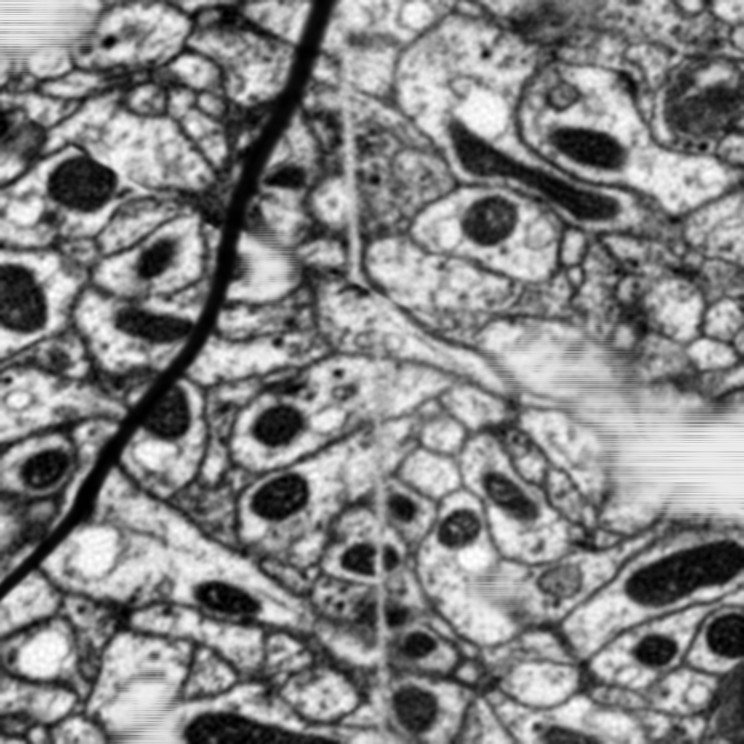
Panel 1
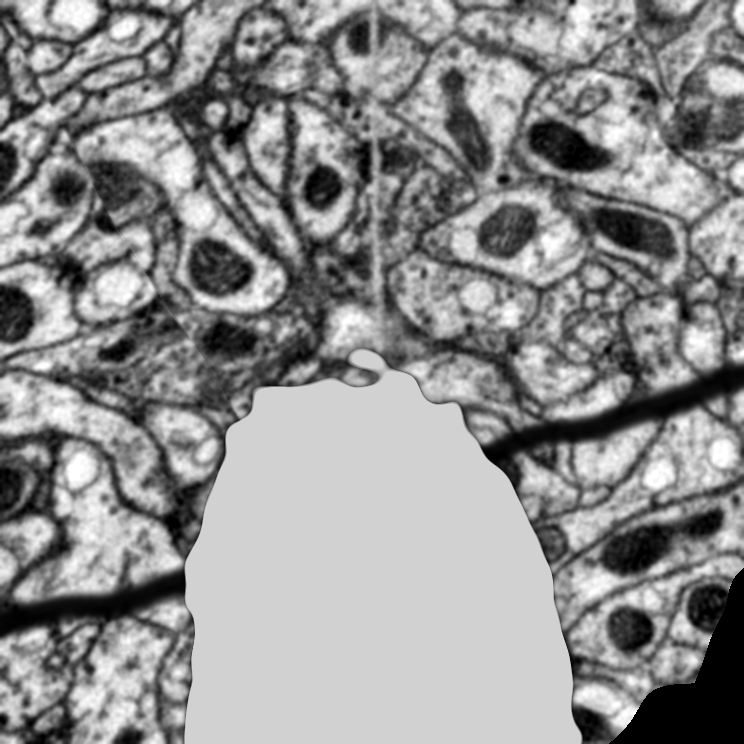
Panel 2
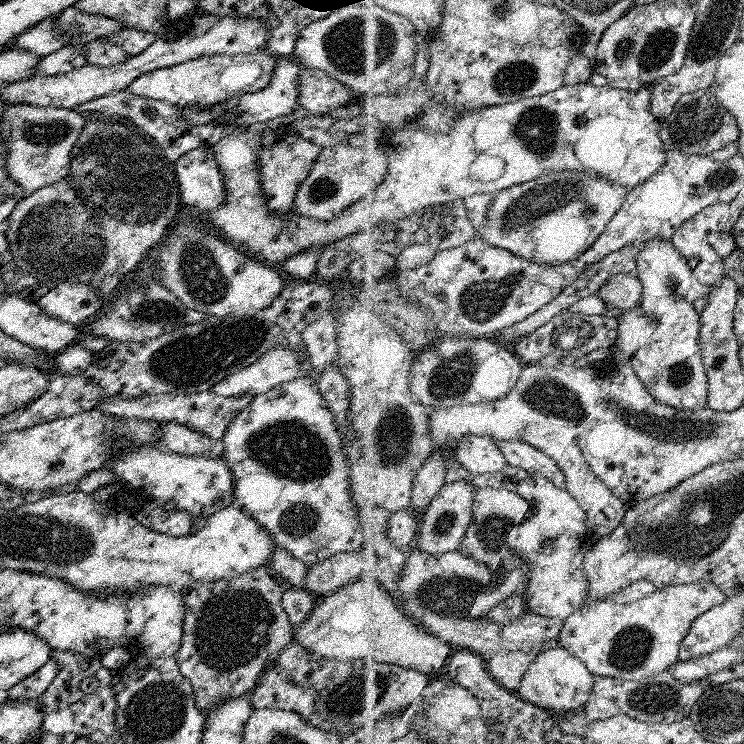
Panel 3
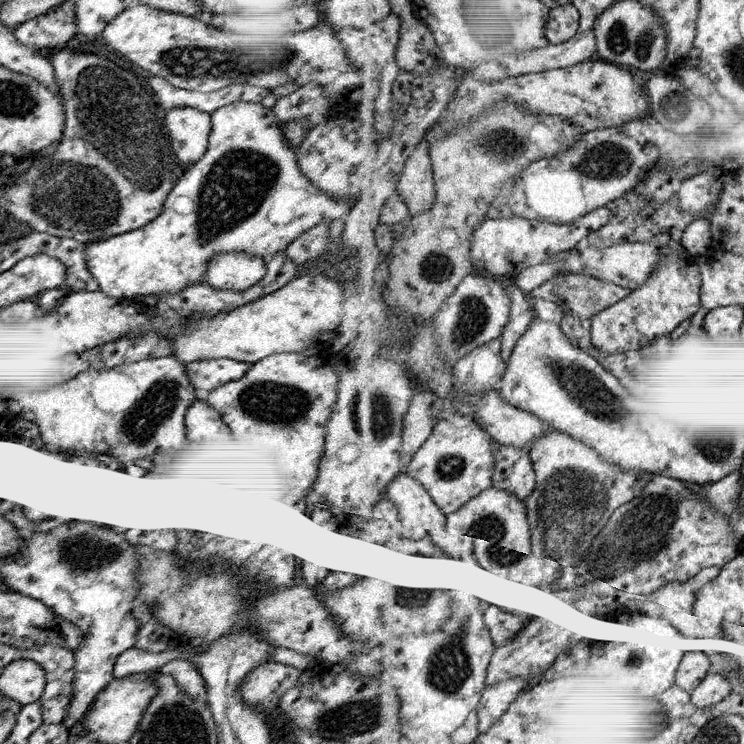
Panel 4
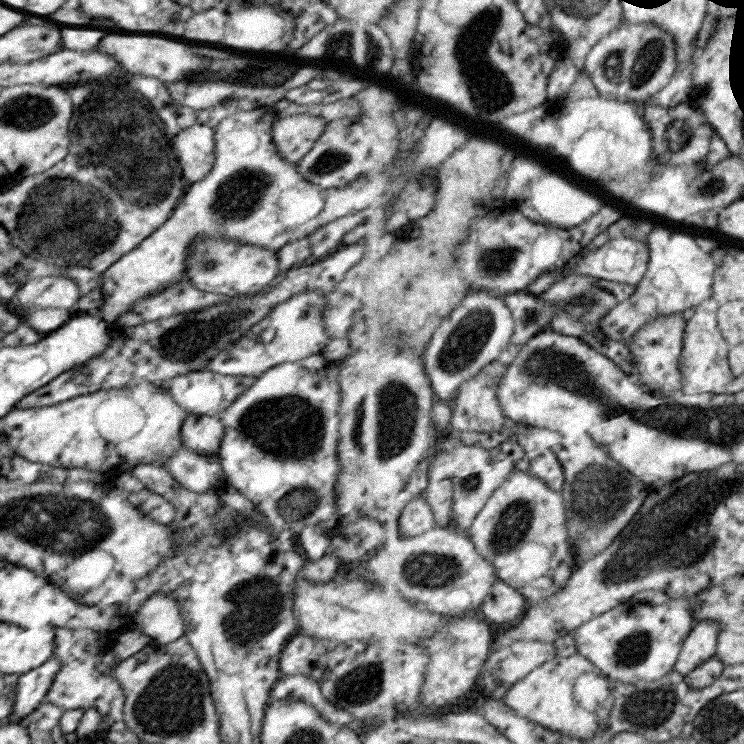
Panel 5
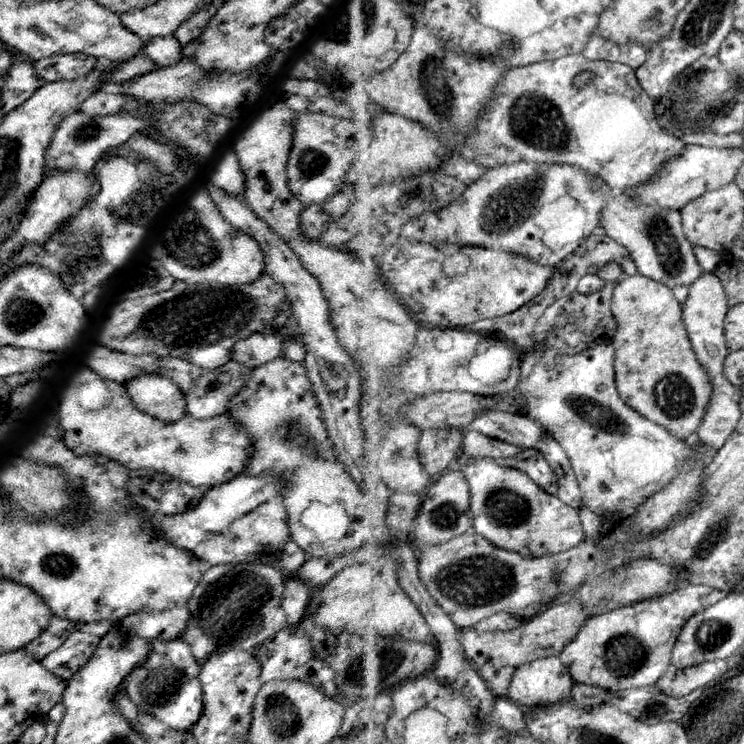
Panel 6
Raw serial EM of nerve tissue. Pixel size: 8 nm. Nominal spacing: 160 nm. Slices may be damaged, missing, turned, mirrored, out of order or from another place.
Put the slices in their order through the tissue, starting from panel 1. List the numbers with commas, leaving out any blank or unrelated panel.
1, 2, 6, 3, 5, 4

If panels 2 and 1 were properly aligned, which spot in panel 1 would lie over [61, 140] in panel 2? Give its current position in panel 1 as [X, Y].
[53, 121]

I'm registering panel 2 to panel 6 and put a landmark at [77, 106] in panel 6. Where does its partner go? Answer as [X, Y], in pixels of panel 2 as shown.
[62, 92]

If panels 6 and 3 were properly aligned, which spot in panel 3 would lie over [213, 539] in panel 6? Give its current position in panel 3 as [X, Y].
[215, 561]

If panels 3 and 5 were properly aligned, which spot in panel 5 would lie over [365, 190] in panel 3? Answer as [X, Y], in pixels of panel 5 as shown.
[370, 158]

